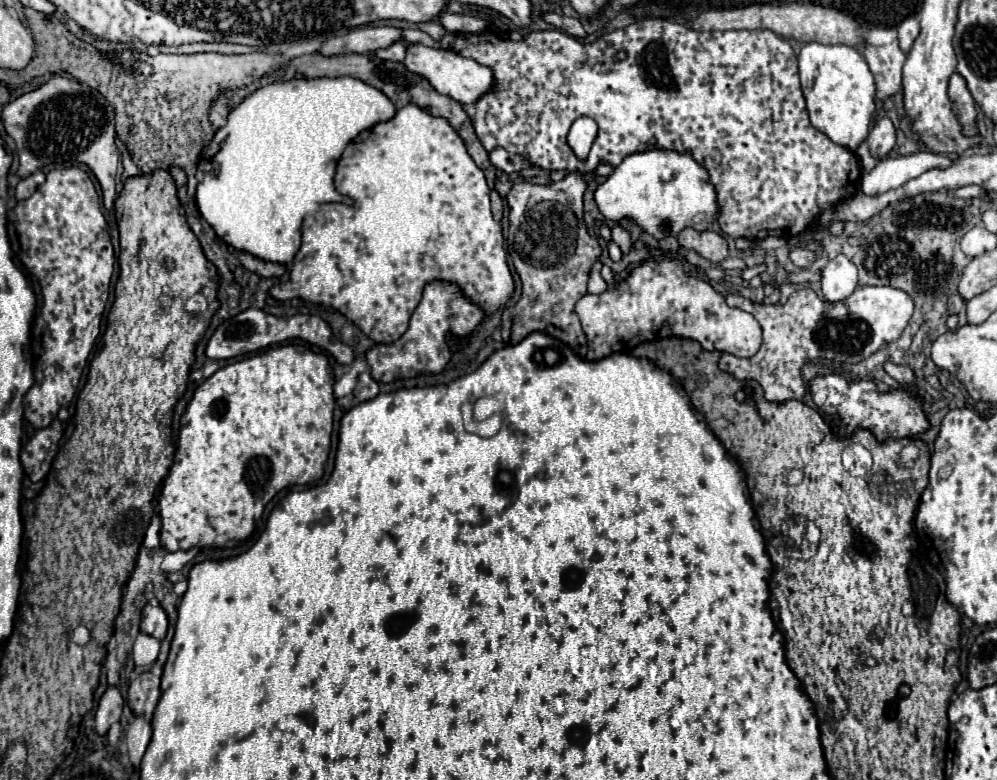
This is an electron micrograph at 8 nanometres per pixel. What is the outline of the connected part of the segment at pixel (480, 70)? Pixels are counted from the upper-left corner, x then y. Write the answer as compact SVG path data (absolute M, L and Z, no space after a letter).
M408 44L406 48L406 58L402 62L410 72L424 76L432 88L444 96L454 98L460 104L474 104L488 88L492 88L492 70L488 66L478 64L472 58L464 58L454 52L430 48L424 44Z

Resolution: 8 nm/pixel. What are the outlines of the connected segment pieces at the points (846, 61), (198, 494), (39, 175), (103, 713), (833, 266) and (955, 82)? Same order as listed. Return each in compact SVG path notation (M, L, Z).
M810 42L798 54L798 68L812 126L822 130L832 142L848 150L856 150L856 146L866 140L870 118L876 110L874 78L862 54L846 44L826 46Z
M286 344L286 346L278 346L278 348L270 348L264 350L260 354L254 354L250 358L242 358L238 362L232 362L220 370L216 370L208 380L204 380L190 404L186 406L186 412L180 420L180 434L178 434L178 446L176 446L176 454L174 454L174 462L172 468L164 480L164 488L160 492L160 516L162 516L162 530L160 530L160 542L164 542L162 546L170 552L176 550L188 550L194 546L214 546L214 548L224 548L230 542L240 542L246 540L256 524L256 518L260 518L264 514L266 504L286 486L296 486L296 484L310 484L322 478L324 474L324 464L328 460L328 450L330 450L330 434L332 434L332 414L334 414L334 406L336 406L336 398L334 398L334 374L332 368L328 364L328 358L320 352L314 352L306 346L298 346L298 344Z
M38 170L38 172L34 172L32 176L20 180L18 186L16 186L16 200L26 200L28 196L32 196L32 192L34 192L42 182L44 182L44 172L42 172L42 170Z
M110 686L100 698L100 704L96 710L96 732L98 734L106 734L108 728L120 720L122 706L124 706L124 698L120 690L116 686Z
M838 254L822 272L822 292L828 302L840 302L848 298L858 286L858 270L844 256Z
M954 72L950 76L948 96L952 100L954 114L960 120L964 132L968 132L968 134L976 132L976 104L974 104L974 98L972 98L968 86L966 86L966 80L958 72Z

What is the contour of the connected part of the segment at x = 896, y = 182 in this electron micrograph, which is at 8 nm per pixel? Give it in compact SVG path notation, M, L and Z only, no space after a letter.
M920 152L904 158L886 158L862 178L862 192L880 194L902 186L904 180L910 180L912 176L920 176L920 172L926 172L928 168L946 168L948 164L952 164L948 156L940 156L932 152Z

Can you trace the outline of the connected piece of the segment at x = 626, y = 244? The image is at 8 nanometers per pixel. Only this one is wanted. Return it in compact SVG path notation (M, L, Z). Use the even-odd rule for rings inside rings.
M618 224L612 228L612 240L620 246L620 250L624 252L624 256L630 252L632 248L632 242L630 242L630 234L626 230L622 230Z

